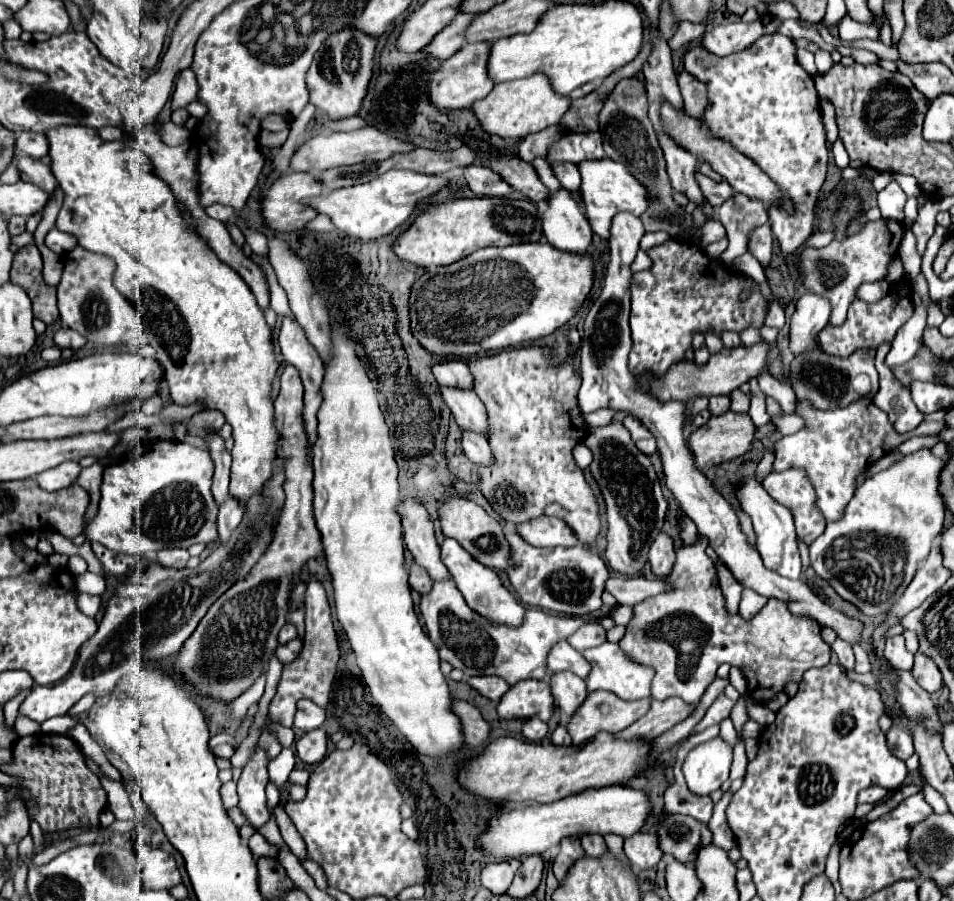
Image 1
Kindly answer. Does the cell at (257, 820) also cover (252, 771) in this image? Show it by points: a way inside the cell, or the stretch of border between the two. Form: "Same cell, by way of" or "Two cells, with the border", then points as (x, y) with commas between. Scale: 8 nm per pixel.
Same cell, by way of (254, 817)

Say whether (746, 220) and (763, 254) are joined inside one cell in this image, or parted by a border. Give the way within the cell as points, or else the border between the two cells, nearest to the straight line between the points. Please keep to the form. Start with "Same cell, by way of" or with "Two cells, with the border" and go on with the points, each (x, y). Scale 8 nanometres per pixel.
Two cells, with the border (747, 253), (749, 232), (751, 232), (751, 230), (754, 230), (755, 228), (758, 228), (759, 226), (762, 226), (763, 224), (768, 223)

